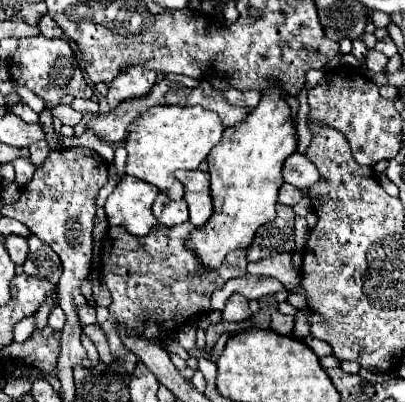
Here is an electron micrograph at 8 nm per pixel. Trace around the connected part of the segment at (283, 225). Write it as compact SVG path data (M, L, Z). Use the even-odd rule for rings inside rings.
M277 206L277 218L265 226L261 226L247 248L247 260L263 260L277 252L293 252L293 208Z

